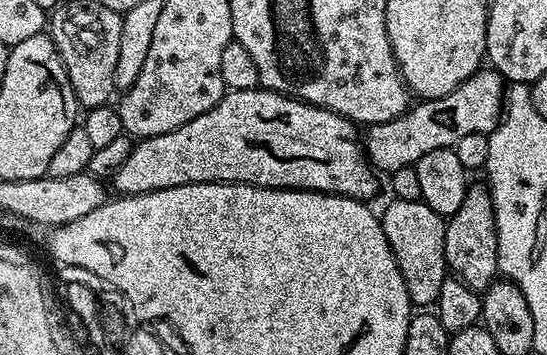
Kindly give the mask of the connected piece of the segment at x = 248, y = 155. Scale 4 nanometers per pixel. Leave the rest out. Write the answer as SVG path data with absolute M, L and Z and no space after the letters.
M259 87L248 91L227 92L218 100L216 107L204 111L204 115L196 115L196 119L192 119L192 123L184 123L184 127L176 127L176 131L168 131L164 135L141 138L135 144L132 155L128 157L124 167L120 167L120 171L114 173L112 184L118 188L117 192L122 195L151 193L157 189L180 187L181 185L198 186L205 181L213 181L215 183L258 185L261 189L310 189L314 193L335 193L341 197L351 197L357 201L369 202L370 197L374 197L378 193L378 180L380 180L379 174L370 164L363 142L360 140L359 126L355 122L349 121L347 117L341 117L340 114L334 113L330 109L322 109L318 105L310 105L307 101L300 101L296 97L288 97L285 93L275 93L272 89Z

